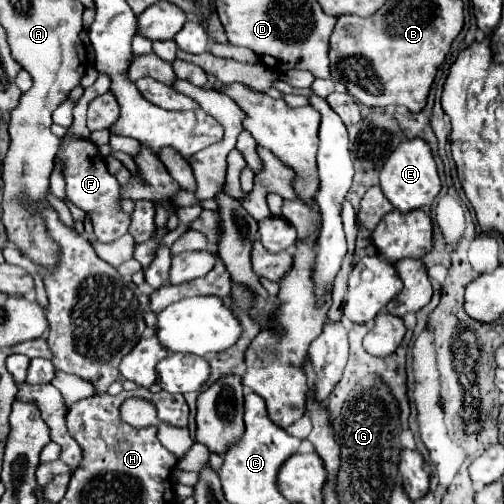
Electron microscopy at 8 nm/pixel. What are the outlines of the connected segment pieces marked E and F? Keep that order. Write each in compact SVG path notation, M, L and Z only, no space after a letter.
M422 138L404 140L402 144L398 144L398 148L390 152L390 156L386 158L386 164L382 166L380 186L386 198L392 202L392 206L398 208L400 212L410 212L414 208L430 206L442 188L430 146Z
M66 100L64 104L60 104L54 110L54 116L52 116L54 124L60 124L60 126L68 128L68 134L62 138L60 152L58 152L58 158L62 162L62 174L64 174L64 180L66 180L66 194L68 194L68 200L74 206L78 206L78 208L82 208L82 210L86 210L90 214L96 238L100 242L114 242L114 240L118 240L120 236L124 236L128 232L130 214L122 212L118 180L106 170L106 162L104 162L104 156L100 154L98 146L92 140L76 138L70 132L72 108L74 108L74 102Z

